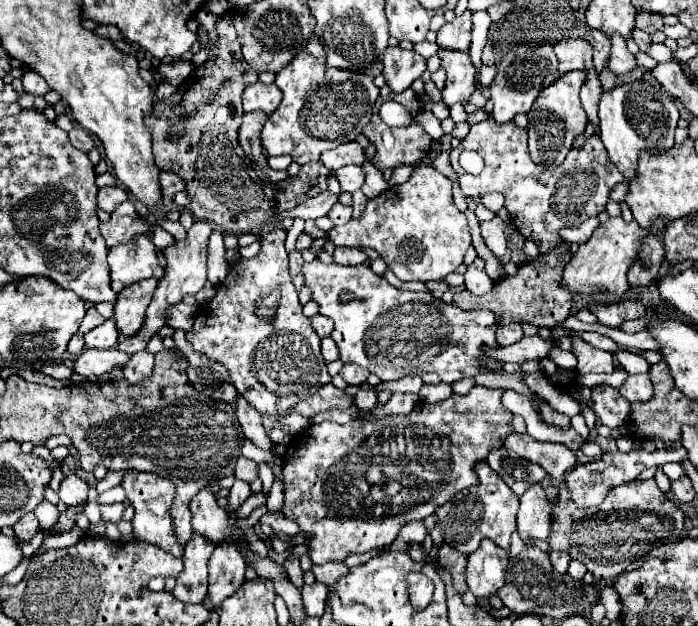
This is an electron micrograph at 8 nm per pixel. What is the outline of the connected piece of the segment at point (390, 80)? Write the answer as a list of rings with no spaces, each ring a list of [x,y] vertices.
[[[388,47],[382,55],[382,75],[392,93],[402,93],[426,71],[426,59],[416,51],[404,51],[400,47]]]

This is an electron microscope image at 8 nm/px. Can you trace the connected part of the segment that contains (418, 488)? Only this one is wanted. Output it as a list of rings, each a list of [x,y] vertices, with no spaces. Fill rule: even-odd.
[[[476,385],[474,389],[470,389],[470,393],[466,393],[466,395],[452,393],[446,401],[440,401],[440,403],[420,401],[418,407],[414,407],[410,415],[390,415],[390,417],[384,417],[384,419],[354,419],[346,425],[340,425],[340,423],[334,423],[334,421],[324,421],[320,425],[308,427],[308,431],[294,437],[290,441],[284,457],[282,457],[284,459],[284,507],[282,507],[282,513],[284,513],[286,519],[296,521],[300,525],[300,531],[308,531],[308,533],[314,535],[308,543],[308,549],[310,549],[308,555],[312,557],[312,561],[316,565],[322,565],[326,561],[344,561],[344,557],[348,553],[366,553],[366,551],[390,545],[396,539],[396,535],[398,535],[398,531],[402,529],[404,523],[426,519],[428,515],[434,513],[436,507],[450,501],[458,491],[476,485],[478,475],[474,471],[474,465],[478,461],[484,461],[488,457],[490,449],[502,447],[506,437],[514,433],[512,413],[508,413],[508,409],[502,407],[500,397],[502,397],[502,389],[488,389],[488,387]]]

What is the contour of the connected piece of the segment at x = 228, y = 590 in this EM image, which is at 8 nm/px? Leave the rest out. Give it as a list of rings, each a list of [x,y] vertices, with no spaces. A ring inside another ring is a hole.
[[[218,545],[208,561],[208,571],[208,597],[212,605],[220,607],[220,603],[244,583],[244,557],[240,557],[232,545]]]

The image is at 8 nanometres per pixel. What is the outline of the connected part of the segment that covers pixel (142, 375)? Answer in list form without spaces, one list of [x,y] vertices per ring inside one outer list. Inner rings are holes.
[[[140,351],[132,355],[132,361],[124,367],[124,377],[128,383],[136,385],[140,381],[146,381],[154,371],[154,357],[148,351]]]

